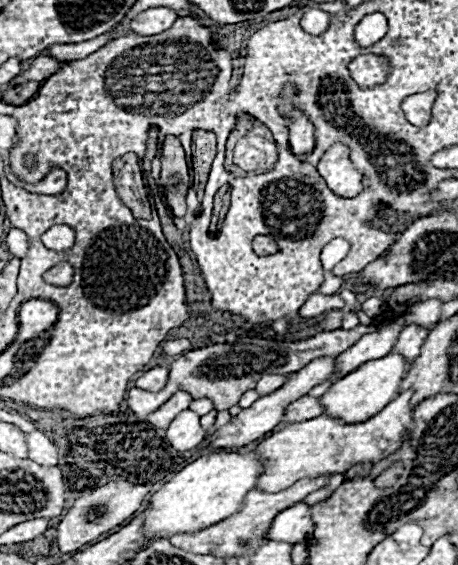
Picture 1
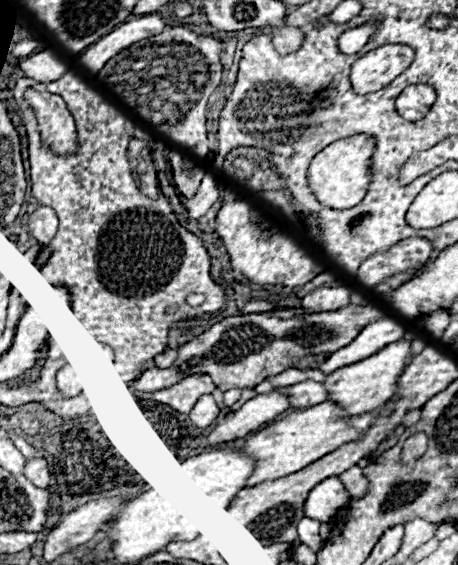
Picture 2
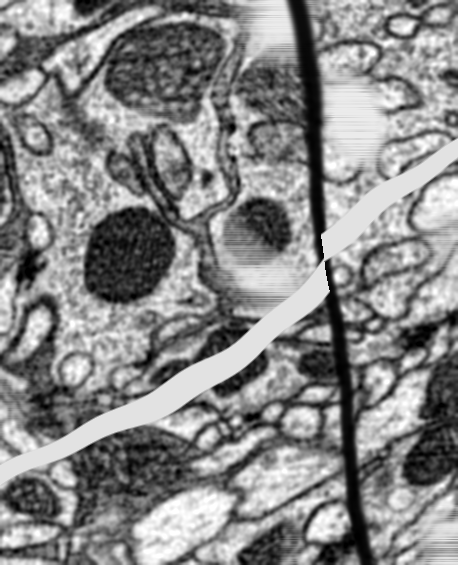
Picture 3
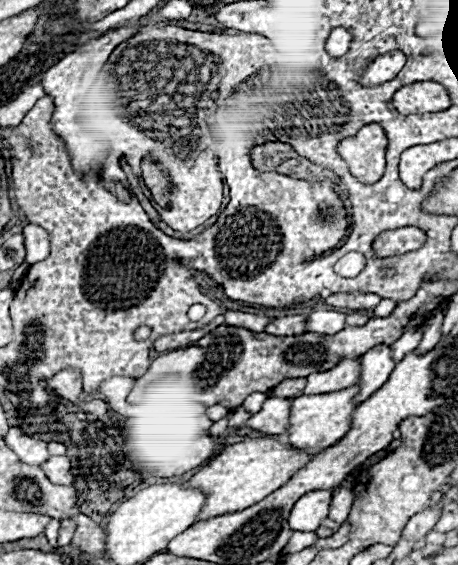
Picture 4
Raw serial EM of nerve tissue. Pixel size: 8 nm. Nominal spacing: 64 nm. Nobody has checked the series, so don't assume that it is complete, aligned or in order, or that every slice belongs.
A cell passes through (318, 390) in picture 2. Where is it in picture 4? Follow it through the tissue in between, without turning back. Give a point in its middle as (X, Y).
(273, 419)

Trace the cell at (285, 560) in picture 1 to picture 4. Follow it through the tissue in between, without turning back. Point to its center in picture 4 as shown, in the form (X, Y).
(299, 541)

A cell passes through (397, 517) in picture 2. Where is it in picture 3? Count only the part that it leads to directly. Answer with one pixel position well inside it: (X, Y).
(415, 475)

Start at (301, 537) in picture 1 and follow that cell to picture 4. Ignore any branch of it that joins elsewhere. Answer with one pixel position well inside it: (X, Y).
(313, 507)

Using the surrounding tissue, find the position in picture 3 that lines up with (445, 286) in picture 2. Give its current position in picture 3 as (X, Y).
(452, 294)

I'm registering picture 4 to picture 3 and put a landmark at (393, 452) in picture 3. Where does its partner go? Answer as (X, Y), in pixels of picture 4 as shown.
(402, 436)

